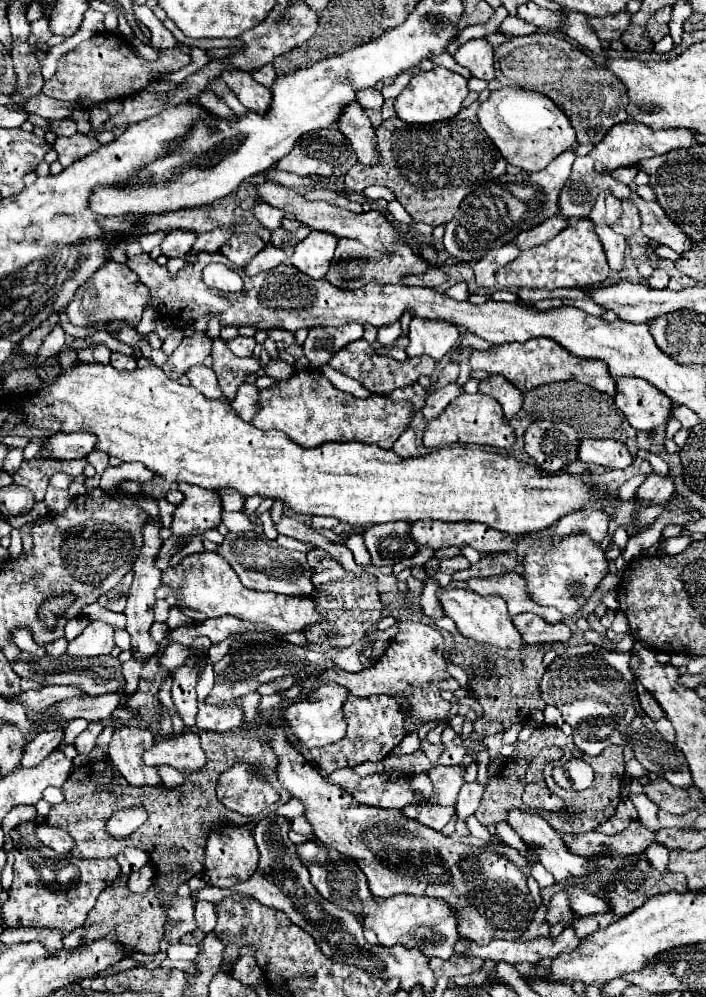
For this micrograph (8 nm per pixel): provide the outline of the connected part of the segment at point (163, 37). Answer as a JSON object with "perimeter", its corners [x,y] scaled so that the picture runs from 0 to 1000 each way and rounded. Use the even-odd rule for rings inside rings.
{"perimeter":[[[188,4],[194,20],[200,20],[214,30],[214,42],[222,48],[254,48],[251,38],[231,26],[231,22],[207,5]]]}

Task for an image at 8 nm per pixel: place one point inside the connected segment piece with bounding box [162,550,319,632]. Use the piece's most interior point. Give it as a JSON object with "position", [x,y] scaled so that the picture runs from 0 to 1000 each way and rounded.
{"position":[285,583]}

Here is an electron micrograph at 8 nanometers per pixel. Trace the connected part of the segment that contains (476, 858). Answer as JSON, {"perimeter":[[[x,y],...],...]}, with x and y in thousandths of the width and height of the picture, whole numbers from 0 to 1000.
{"perimeter":[[[350,696],[350,700],[339,700],[333,702],[344,714],[347,714],[347,728],[353,734],[370,738],[378,736],[384,740],[384,750],[390,752],[390,756],[395,758],[395,768],[392,768],[392,778],[395,784],[401,786],[401,790],[407,790],[412,794],[412,798],[424,800],[432,810],[435,816],[432,820],[438,822],[438,826],[443,828],[443,837],[460,847],[469,849],[492,859],[497,859],[508,871],[517,875],[520,879],[520,887],[528,899],[534,901],[551,901],[557,897],[585,897],[585,899],[605,899],[605,901],[625,901],[627,905],[633,905],[633,909],[639,911],[642,919],[647,921],[647,935],[653,941],[664,941],[676,947],[693,947],[701,941],[712,941],[712,943],[732,943],[746,929],[755,923],[755,917],[761,913],[755,899],[749,897],[746,891],[746,879],[738,871],[732,871],[727,865],[721,865],[718,861],[698,857],[693,853],[676,853],[664,847],[647,845],[636,839],[627,839],[625,835],[616,835],[588,822],[571,820],[568,812],[542,812],[542,810],[531,810],[531,808],[520,808],[520,806],[508,806],[494,794],[489,794],[483,788],[466,786],[460,782],[460,778],[455,778],[404,740],[401,730],[384,730],[378,726],[367,726],[367,696]]]}

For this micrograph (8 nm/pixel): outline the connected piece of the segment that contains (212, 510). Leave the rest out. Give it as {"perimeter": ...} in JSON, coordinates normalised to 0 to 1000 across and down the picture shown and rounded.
{"perimeter":[[[254,483],[251,489],[259,493],[259,504],[245,514],[245,538],[276,540],[313,524],[316,508],[310,493],[288,491],[265,483]]]}

